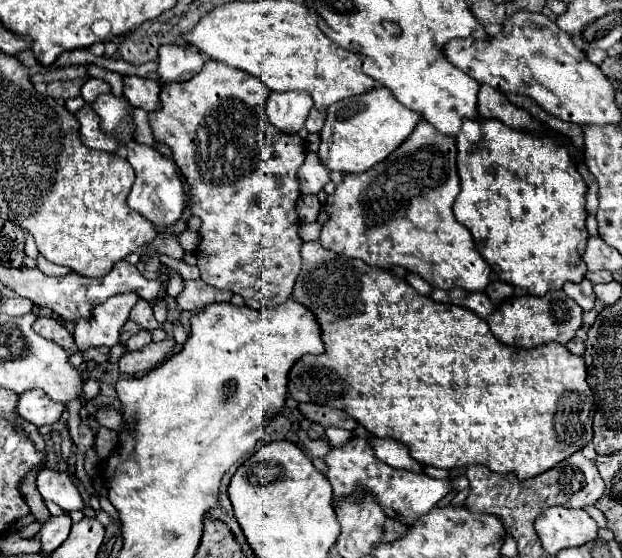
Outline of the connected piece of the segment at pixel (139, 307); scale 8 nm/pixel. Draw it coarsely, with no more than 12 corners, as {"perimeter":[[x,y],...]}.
{"perimeter":[[139,300],[131,320],[145,330],[161,328],[153,316],[149,300]]}

